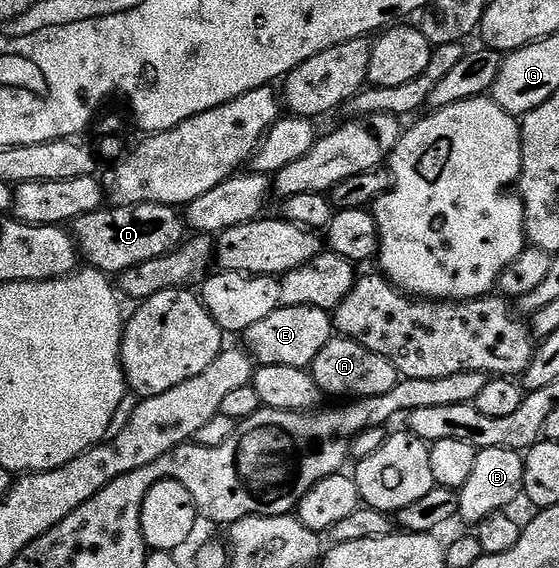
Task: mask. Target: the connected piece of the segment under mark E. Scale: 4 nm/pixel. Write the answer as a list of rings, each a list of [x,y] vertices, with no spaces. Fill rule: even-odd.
[[[283,305],[272,315],[252,323],[244,334],[244,348],[258,365],[283,365],[309,370],[310,364],[324,351],[324,347],[335,336],[334,322],[325,309],[316,307],[288,307]]]

